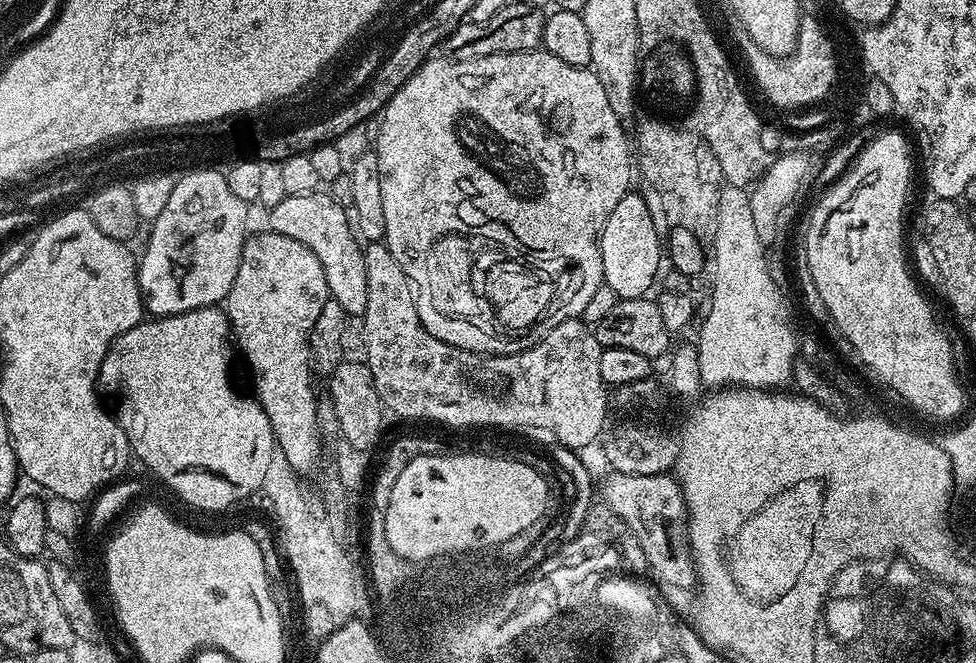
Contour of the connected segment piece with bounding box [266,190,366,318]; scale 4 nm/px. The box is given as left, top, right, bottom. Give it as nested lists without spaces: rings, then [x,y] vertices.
[[[317,190],[310,194],[284,196],[282,202],[278,202],[278,206],[267,209],[266,216],[268,216],[267,227],[271,231],[286,234],[286,238],[294,238],[294,242],[302,242],[312,251],[314,258],[318,258],[318,262],[322,262],[329,297],[336,300],[338,306],[342,306],[342,310],[348,312],[349,317],[363,317],[366,310],[366,258],[364,257],[364,248],[354,231],[353,221],[346,208],[340,205],[331,194]]]

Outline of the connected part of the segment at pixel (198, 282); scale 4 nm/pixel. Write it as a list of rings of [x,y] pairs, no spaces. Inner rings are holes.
[[[215,167],[185,171],[177,179],[174,194],[170,194],[170,202],[166,202],[162,214],[151,221],[152,233],[148,236],[144,257],[141,255],[138,260],[140,295],[149,317],[173,316],[199,308],[211,308],[227,301],[230,286],[234,286],[234,278],[238,275],[244,241],[250,235],[249,205],[230,191],[227,175],[218,171]]]

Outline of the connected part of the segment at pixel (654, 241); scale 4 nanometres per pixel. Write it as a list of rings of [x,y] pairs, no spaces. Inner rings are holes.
[[[628,191],[622,202],[614,206],[610,218],[606,218],[606,226],[600,232],[600,249],[604,283],[614,290],[617,298],[638,298],[649,291],[647,288],[654,284],[661,271],[662,240],[654,230],[654,221],[639,191]]]

